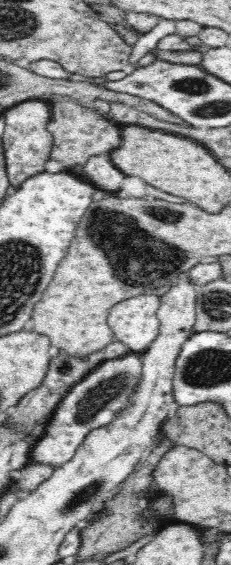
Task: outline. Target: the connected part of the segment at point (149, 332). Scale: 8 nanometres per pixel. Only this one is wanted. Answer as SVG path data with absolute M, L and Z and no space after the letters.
M149 293L128 298L112 306L108 326L114 338L133 353L141 354L147 350L159 333L159 305L160 296Z

